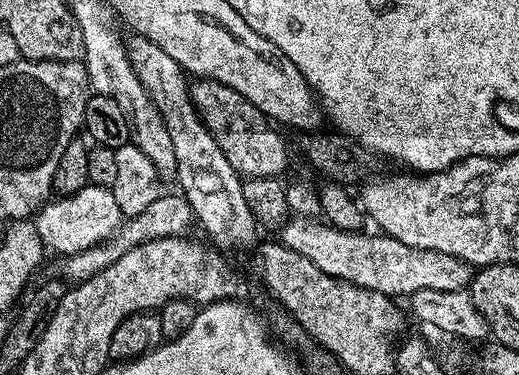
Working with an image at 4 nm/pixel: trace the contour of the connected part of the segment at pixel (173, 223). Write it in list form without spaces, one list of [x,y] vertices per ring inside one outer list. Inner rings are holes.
[[[162,195],[158,199],[154,199],[154,203],[150,203],[150,207],[146,207],[146,211],[142,211],[142,215],[134,215],[121,220],[120,228],[107,241],[103,241],[101,245],[95,245],[86,251],[67,254],[61,260],[64,262],[60,265],[60,273],[62,275],[60,277],[68,283],[85,281],[94,275],[98,275],[98,271],[106,271],[106,267],[110,267],[110,263],[122,259],[122,255],[126,255],[126,251],[138,247],[144,241],[187,234],[189,232],[187,229],[194,225],[194,214],[190,203],[184,196],[175,196]]]

